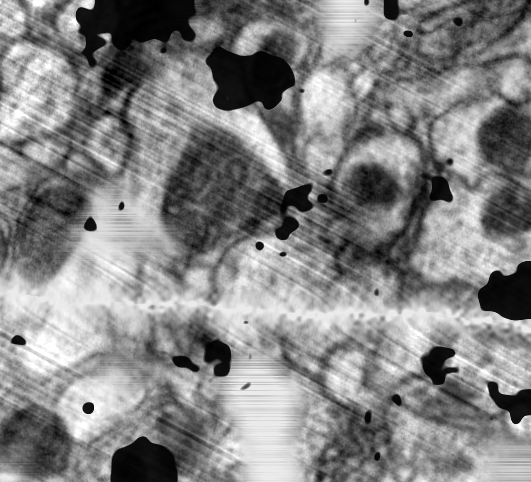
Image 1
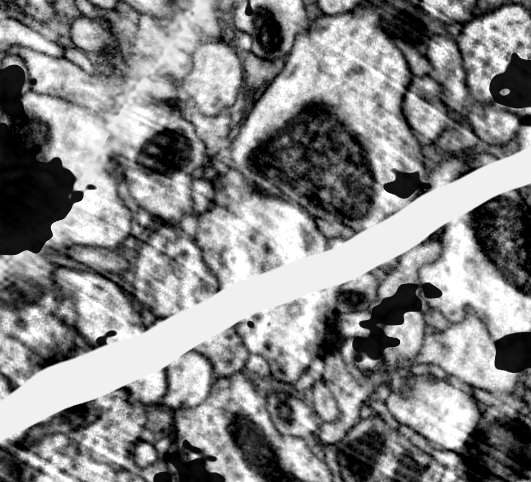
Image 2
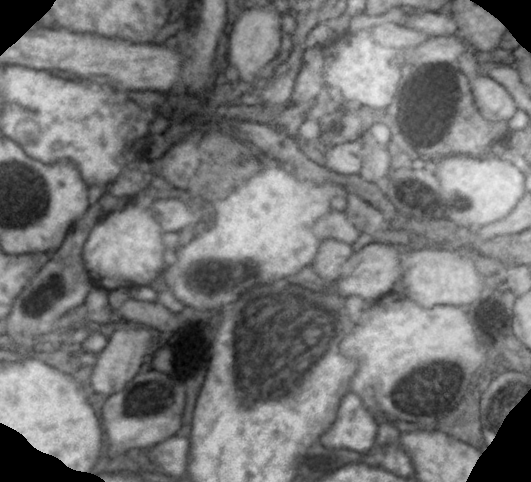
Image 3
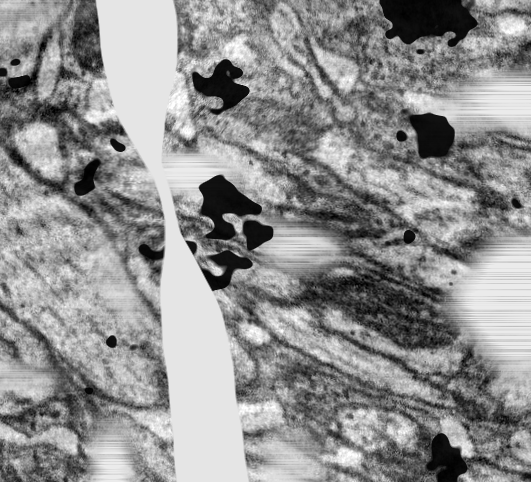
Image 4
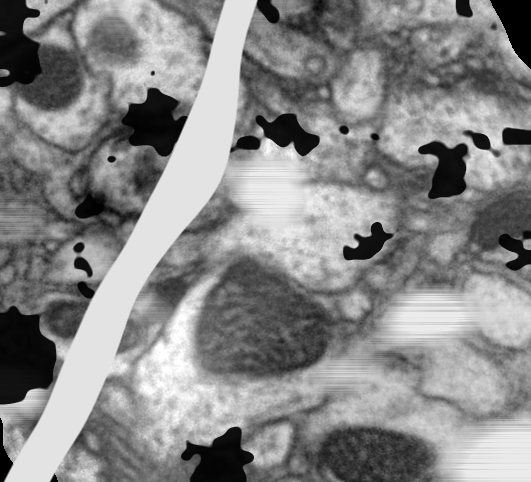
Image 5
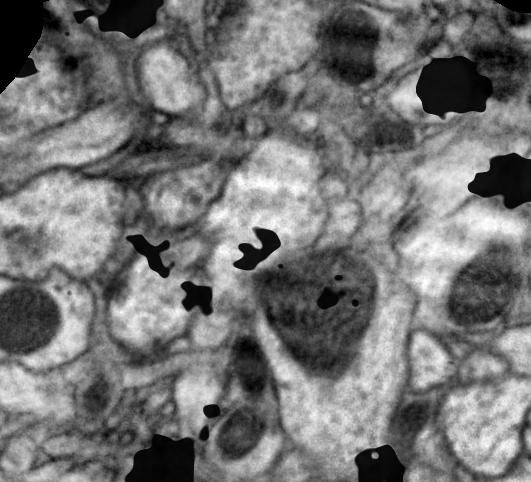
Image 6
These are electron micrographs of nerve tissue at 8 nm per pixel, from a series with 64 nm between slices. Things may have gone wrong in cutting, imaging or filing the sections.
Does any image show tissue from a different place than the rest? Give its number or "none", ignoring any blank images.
4

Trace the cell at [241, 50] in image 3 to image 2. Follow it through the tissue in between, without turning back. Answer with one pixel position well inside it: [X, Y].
[190, 375]

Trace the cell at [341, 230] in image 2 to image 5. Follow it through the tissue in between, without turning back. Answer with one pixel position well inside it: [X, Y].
[326, 302]

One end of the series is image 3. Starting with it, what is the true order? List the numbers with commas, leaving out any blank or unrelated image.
3, 6, 5, 1, 2

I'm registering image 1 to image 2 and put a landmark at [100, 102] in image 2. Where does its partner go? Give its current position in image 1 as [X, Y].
[433, 108]

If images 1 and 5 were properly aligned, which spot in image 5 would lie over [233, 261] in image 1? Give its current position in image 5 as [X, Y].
[323, 281]

